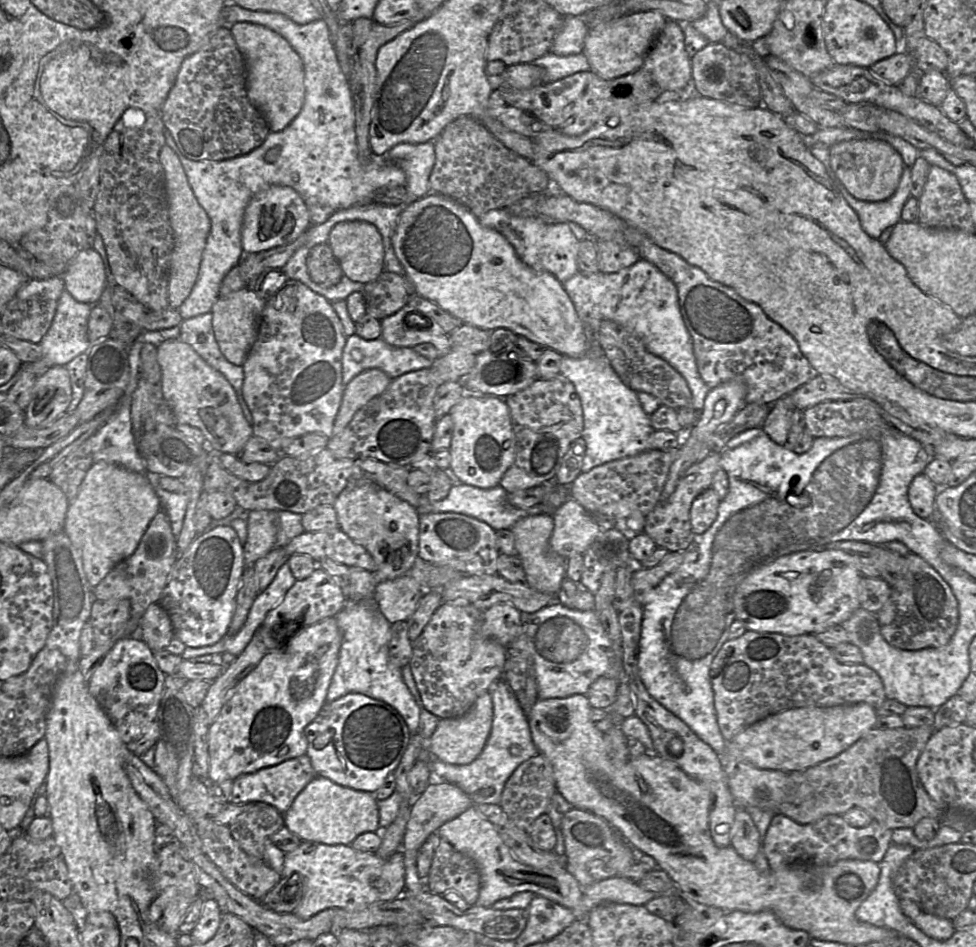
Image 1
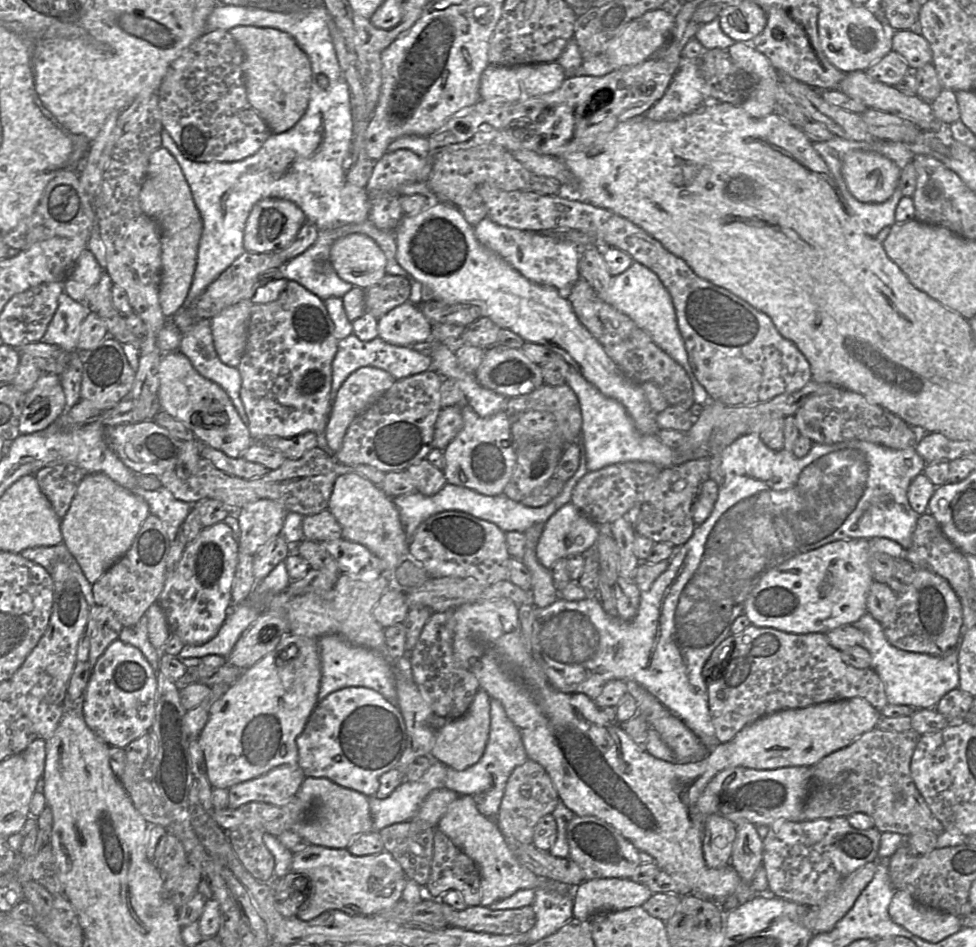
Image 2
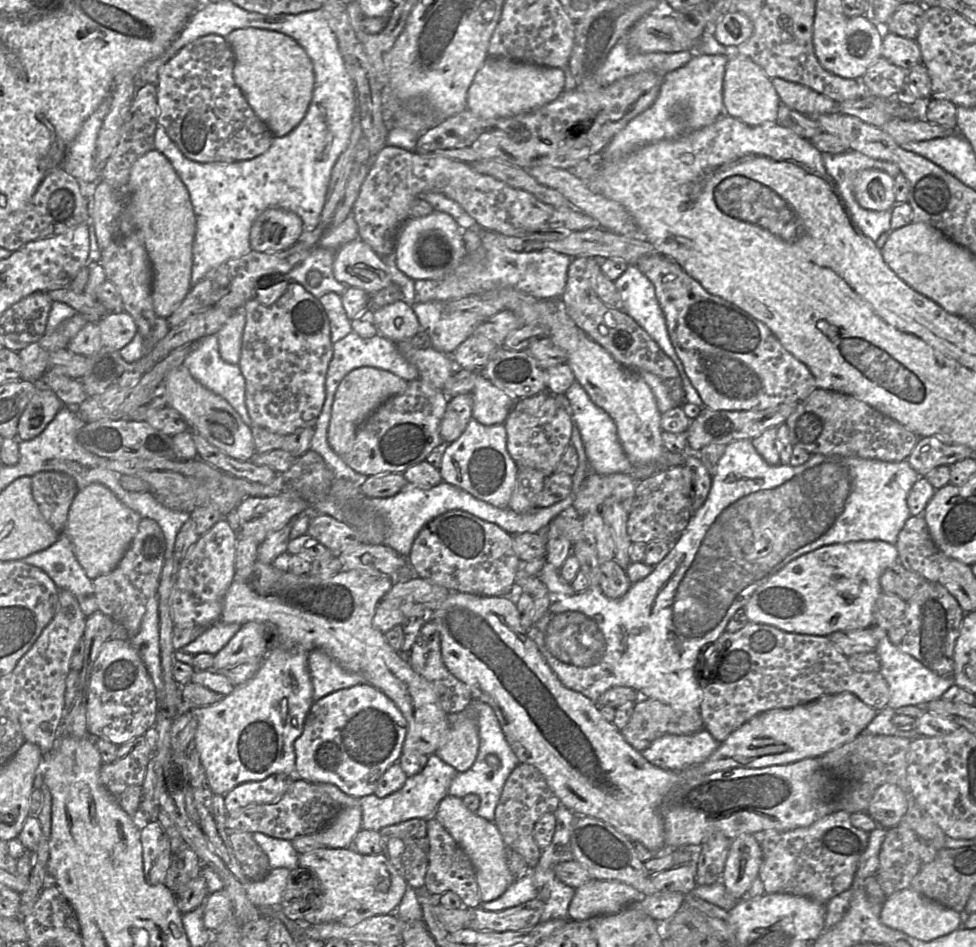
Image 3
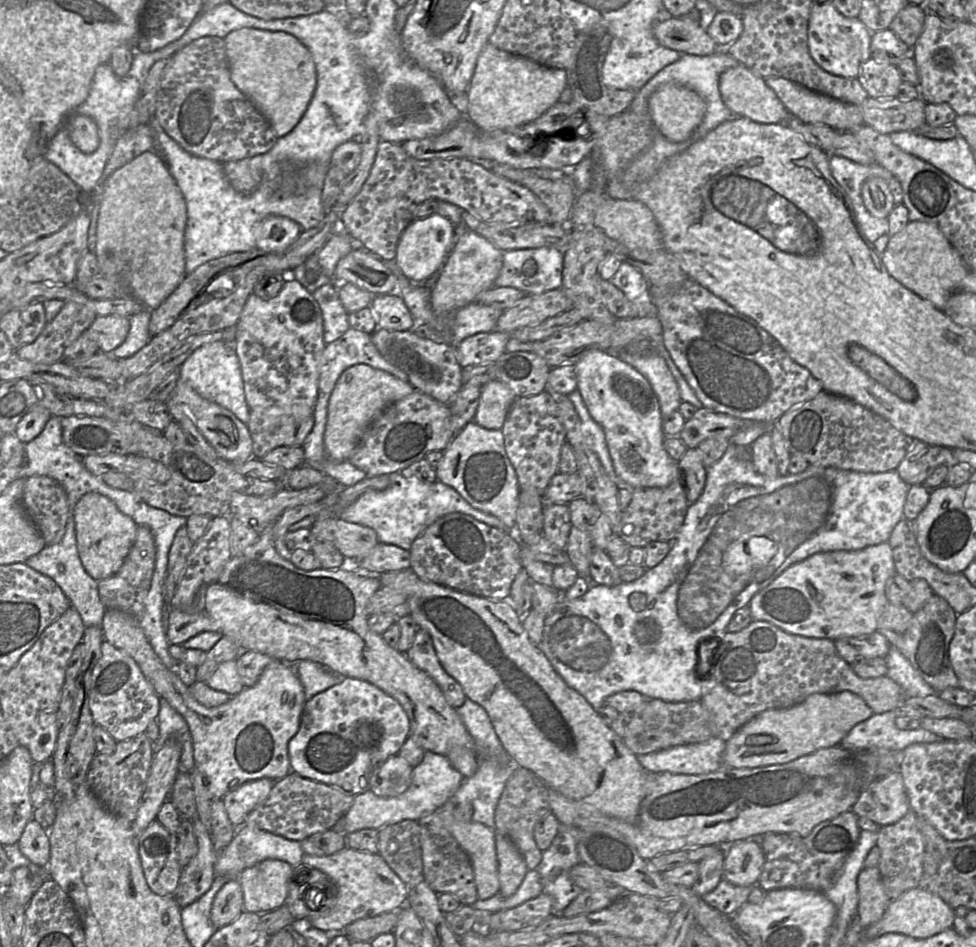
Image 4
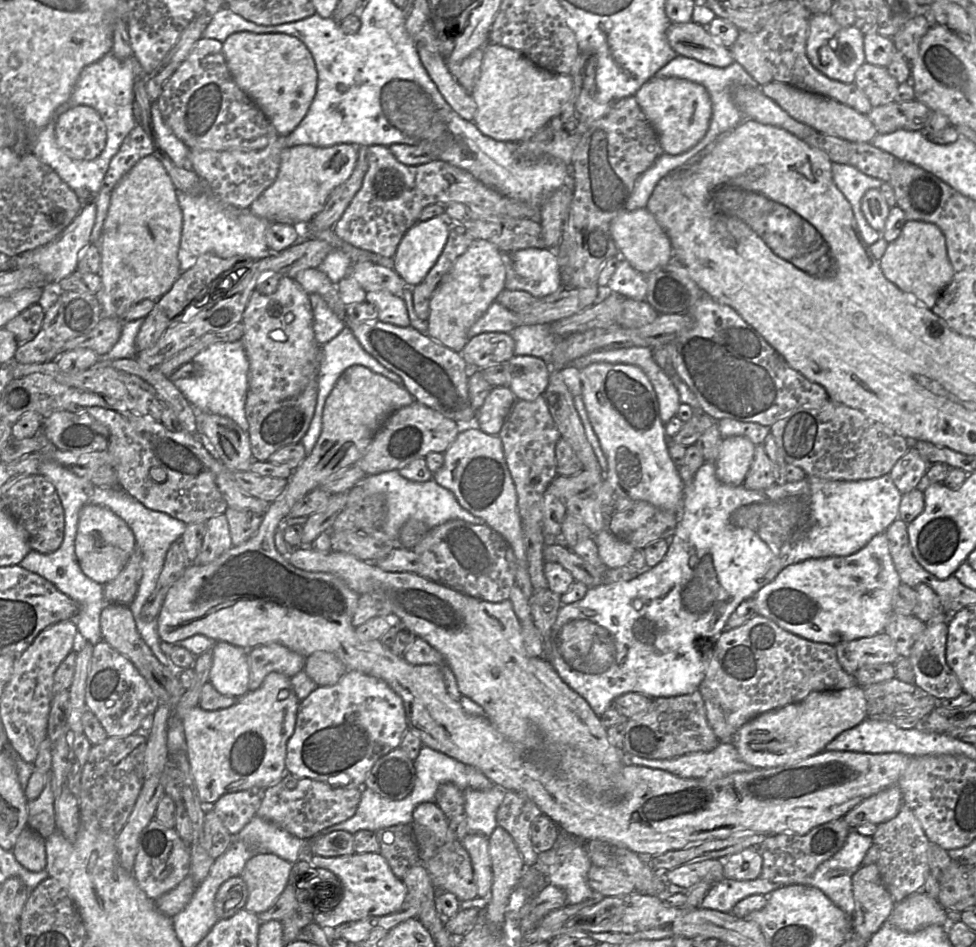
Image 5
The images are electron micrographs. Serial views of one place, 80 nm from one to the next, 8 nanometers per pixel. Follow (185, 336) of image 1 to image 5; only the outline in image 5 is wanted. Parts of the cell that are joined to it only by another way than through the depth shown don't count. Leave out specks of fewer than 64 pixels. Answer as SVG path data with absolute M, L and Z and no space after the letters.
M241 340L213 343L200 351L191 362L196 367L196 375L174 381L176 388L195 411L230 418L243 431L248 432L245 403L249 390L249 361Z

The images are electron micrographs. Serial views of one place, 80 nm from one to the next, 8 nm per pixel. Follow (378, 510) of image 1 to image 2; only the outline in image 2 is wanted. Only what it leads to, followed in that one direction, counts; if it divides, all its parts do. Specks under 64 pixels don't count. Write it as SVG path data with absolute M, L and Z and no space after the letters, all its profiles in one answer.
M357 473L340 475L334 483L328 509L340 524L343 538L364 545L386 563L386 574L382 576L389 576L398 560L409 553L410 541L393 498L364 476Z

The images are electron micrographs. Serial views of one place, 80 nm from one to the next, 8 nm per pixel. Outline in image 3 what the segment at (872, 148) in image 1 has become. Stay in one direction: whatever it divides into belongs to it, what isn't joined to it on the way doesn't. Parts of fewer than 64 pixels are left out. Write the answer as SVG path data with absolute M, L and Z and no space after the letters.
M877 169L860 171L853 182L853 192L861 207L885 211L896 204L894 178Z

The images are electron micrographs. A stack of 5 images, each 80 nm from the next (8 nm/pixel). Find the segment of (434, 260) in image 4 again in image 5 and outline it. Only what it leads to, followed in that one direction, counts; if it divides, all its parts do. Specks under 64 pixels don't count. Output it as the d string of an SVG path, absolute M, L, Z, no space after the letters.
M445 214L417 221L402 238L394 260L394 270L406 285L419 284L434 266L449 236Z

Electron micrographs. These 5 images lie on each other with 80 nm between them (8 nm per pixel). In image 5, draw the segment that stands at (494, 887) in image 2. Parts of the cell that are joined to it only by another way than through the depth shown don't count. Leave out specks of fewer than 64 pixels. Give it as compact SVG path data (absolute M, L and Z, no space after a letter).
M467 833L461 844L468 852L478 888L478 897L489 898L493 884L489 839L479 833Z

